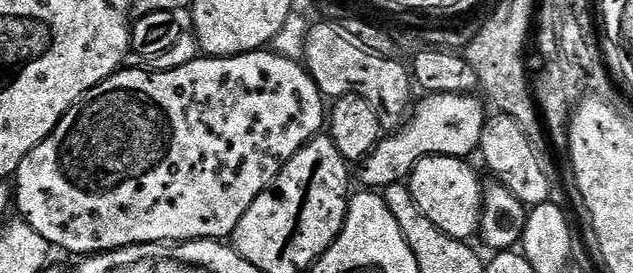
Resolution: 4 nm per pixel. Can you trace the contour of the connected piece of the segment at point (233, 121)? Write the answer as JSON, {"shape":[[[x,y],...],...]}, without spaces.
{"shape":[[[269,48],[256,49],[253,53],[241,53],[235,57],[208,57],[199,56],[198,60],[192,63],[184,63],[184,67],[176,67],[172,71],[164,71],[163,73],[149,73],[148,71],[136,71],[135,69],[127,69],[125,67],[113,73],[108,79],[104,79],[96,87],[92,87],[82,95],[76,104],[69,109],[60,119],[58,126],[43,139],[42,142],[32,150],[27,157],[22,160],[16,174],[16,182],[18,181],[18,189],[16,185],[16,209],[20,212],[21,220],[26,221],[32,227],[32,231],[36,231],[40,235],[44,235],[44,239],[55,250],[63,249],[66,253],[82,253],[78,255],[93,255],[96,253],[111,253],[116,249],[126,249],[130,245],[147,245],[148,243],[177,243],[180,241],[222,241],[229,238],[233,234],[236,223],[240,223],[240,219],[244,219],[244,211],[248,211],[248,207],[252,207],[252,203],[256,203],[256,199],[271,183],[278,177],[278,172],[290,162],[292,155],[296,155],[296,151],[303,149],[313,137],[319,136],[323,132],[324,126],[328,121],[328,105],[322,96],[322,92],[316,87],[316,83],[312,79],[312,75],[307,71],[305,64],[288,59],[284,55],[271,51]]]}

